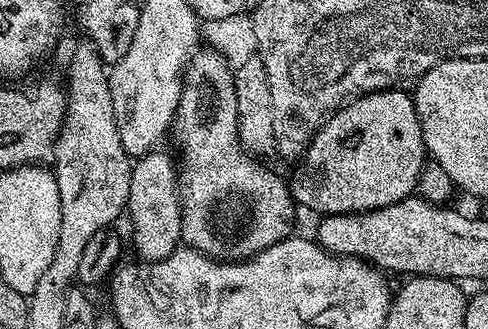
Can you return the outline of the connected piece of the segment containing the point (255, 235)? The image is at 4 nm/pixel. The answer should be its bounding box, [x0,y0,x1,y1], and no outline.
[171,49,295,261]

